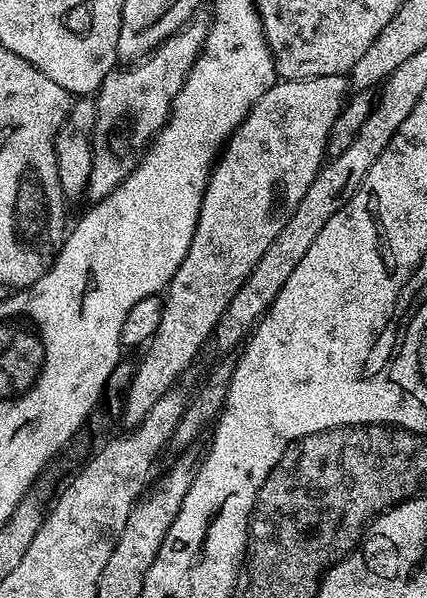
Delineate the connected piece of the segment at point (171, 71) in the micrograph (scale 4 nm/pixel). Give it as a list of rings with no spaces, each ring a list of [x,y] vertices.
[[[191,20],[133,66],[119,67],[108,78],[104,78],[96,93],[98,113],[94,133],[90,136],[92,170],[85,195],[91,196],[91,201],[103,200],[125,182],[128,174],[138,167],[142,153],[150,147],[154,137],[166,124],[176,94],[181,90],[206,40],[208,28],[200,20]]]

